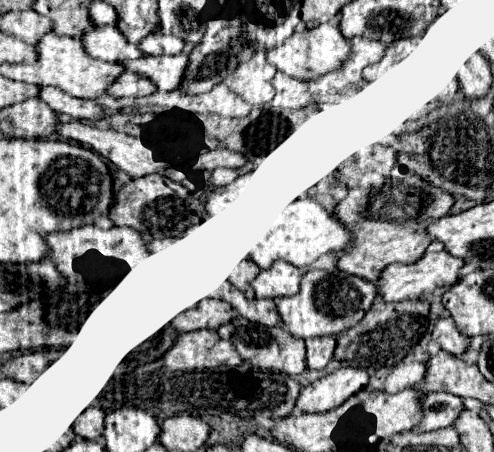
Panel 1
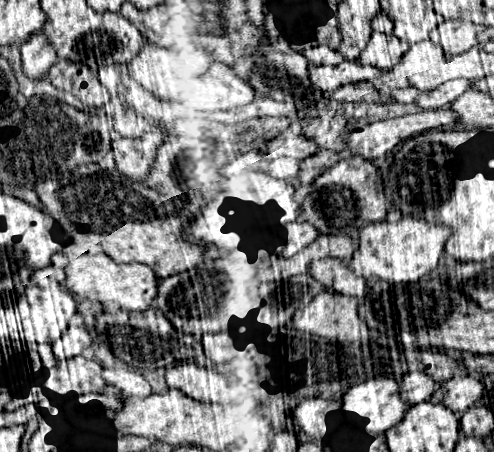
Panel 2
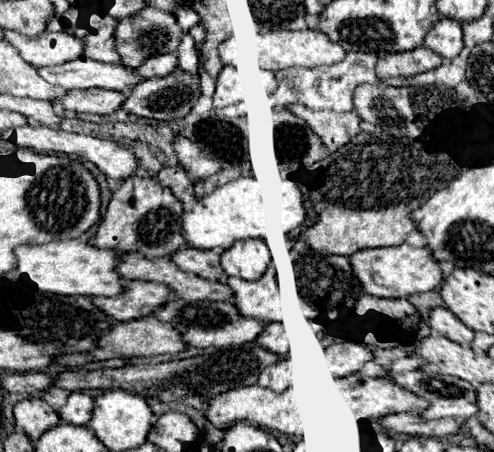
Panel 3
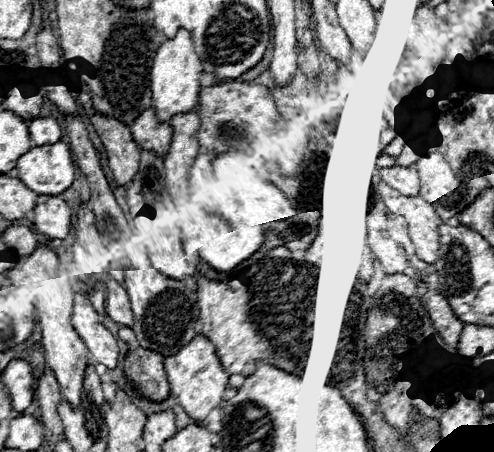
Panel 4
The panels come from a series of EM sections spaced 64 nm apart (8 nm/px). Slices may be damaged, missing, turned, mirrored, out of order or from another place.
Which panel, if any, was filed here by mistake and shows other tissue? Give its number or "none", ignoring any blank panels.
none

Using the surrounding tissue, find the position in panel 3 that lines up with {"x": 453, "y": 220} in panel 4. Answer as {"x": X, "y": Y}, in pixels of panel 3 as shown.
{"x": 307, "y": 15}

